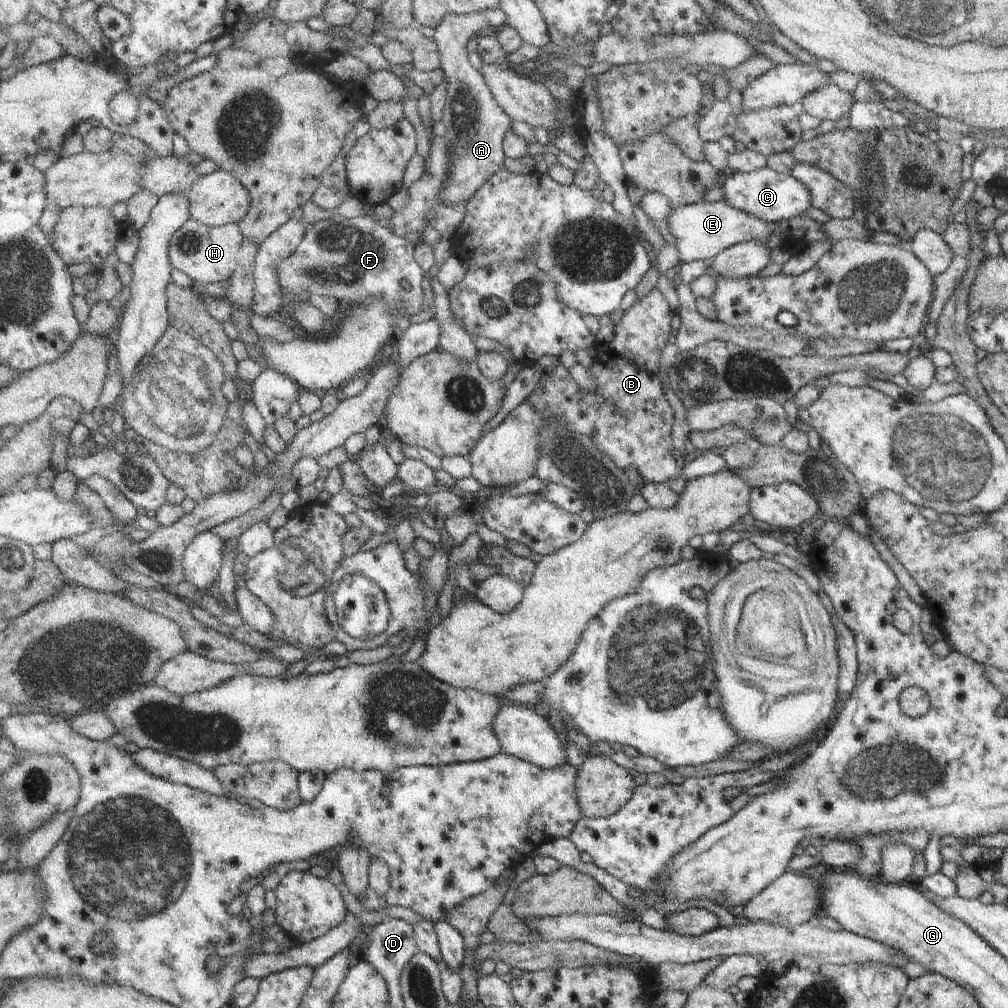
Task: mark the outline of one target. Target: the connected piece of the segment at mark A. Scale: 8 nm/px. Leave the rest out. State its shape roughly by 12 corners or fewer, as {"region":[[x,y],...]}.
{"region":[[502,8],[447,14],[433,29],[449,84],[442,122],[453,168],[444,206],[504,168],[513,119],[469,62],[469,38]]}

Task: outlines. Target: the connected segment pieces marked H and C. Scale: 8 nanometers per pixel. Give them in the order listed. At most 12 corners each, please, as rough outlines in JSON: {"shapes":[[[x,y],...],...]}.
{"shapes":[[[191,217],[173,235],[172,266],[201,284],[229,281],[238,224]],[[766,166],[730,172],[727,206],[767,224],[799,217],[811,198]]]}

